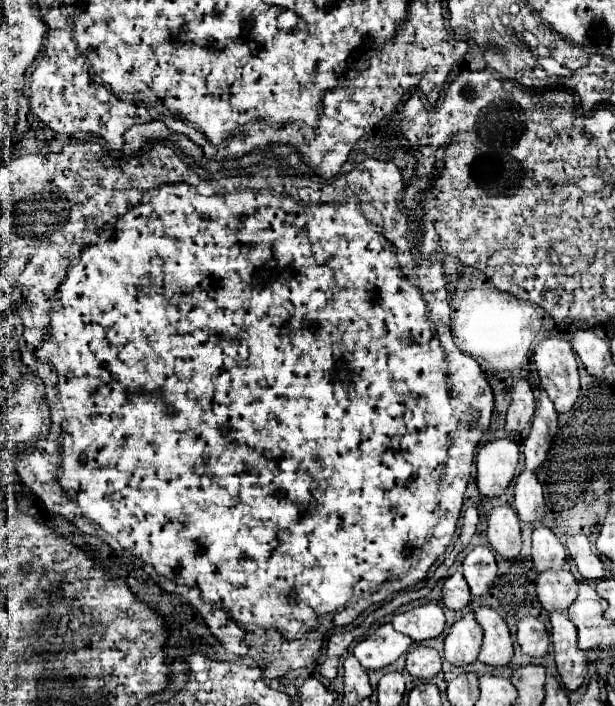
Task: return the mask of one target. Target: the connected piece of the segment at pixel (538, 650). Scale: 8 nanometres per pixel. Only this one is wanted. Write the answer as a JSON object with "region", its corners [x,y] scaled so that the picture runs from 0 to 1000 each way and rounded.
{"region":[[[849,874],[842,877],[839,905],[852,925],[865,931],[881,931],[891,922],[891,894],[875,874]]]}

